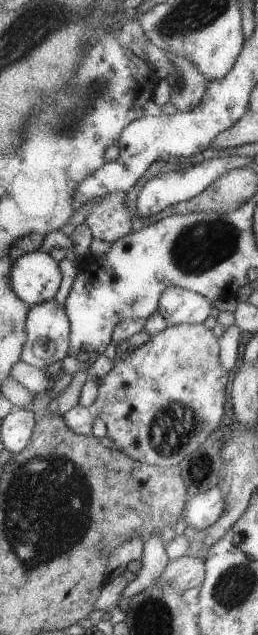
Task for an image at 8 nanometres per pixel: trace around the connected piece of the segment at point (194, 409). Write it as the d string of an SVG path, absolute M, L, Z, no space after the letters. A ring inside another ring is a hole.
M205 322L166 326L156 335L113 363L112 370L98 380L99 390L92 410L105 423L107 437L133 460L160 467L178 466L216 431L226 412L226 385L230 375L219 358L219 339Z

